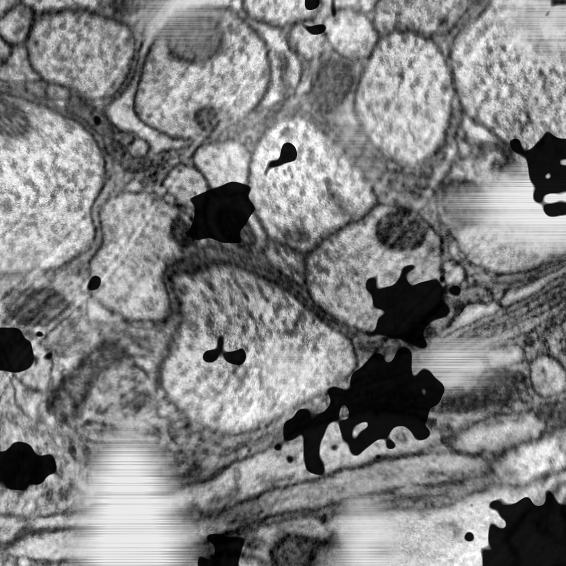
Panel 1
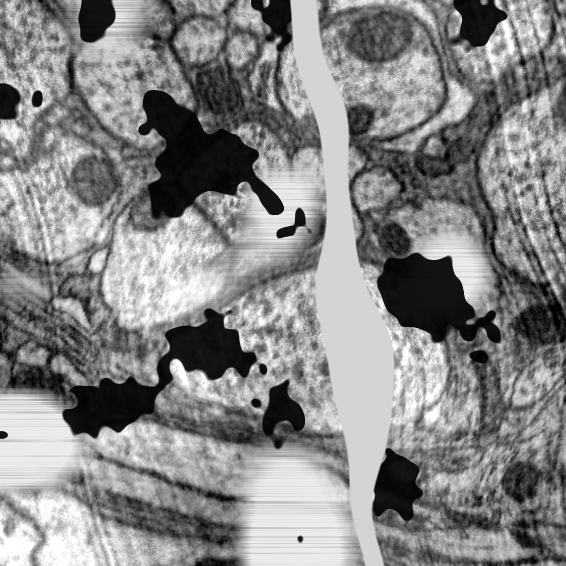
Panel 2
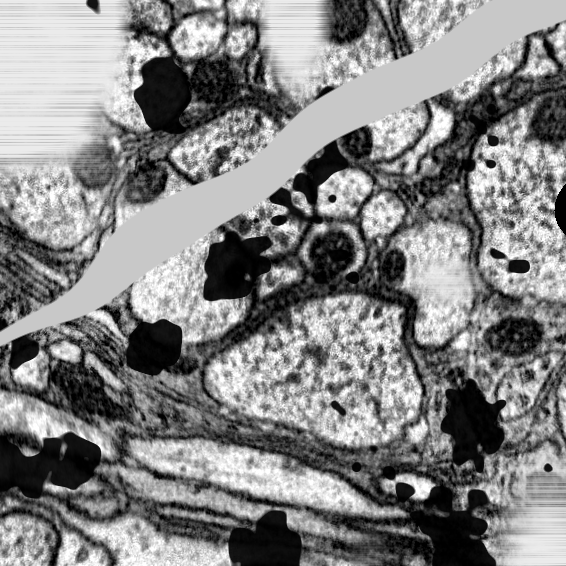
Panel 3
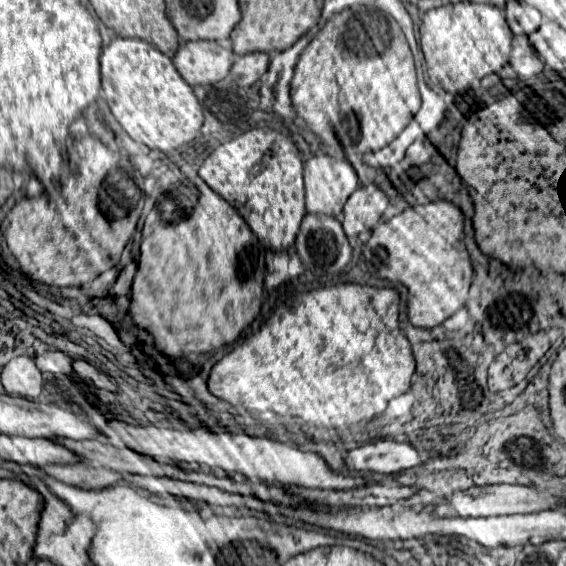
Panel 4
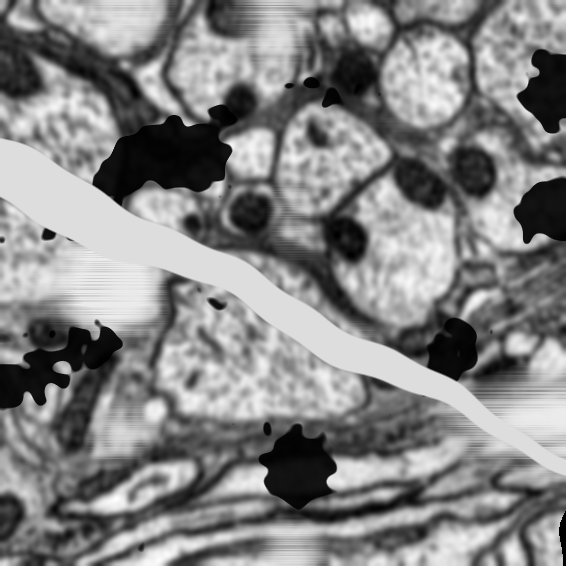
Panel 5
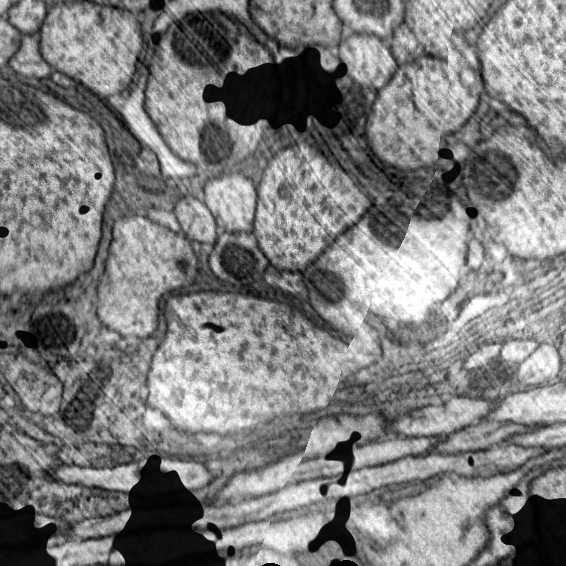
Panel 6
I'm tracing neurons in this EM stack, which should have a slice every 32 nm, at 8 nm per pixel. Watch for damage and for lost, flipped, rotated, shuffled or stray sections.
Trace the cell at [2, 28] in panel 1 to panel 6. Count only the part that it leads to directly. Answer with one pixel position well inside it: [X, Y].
[27, 16]

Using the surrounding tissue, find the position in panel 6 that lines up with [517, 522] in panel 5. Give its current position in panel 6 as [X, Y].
[521, 477]

